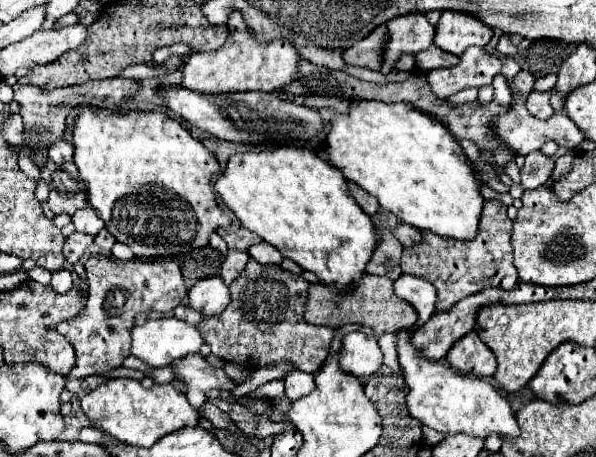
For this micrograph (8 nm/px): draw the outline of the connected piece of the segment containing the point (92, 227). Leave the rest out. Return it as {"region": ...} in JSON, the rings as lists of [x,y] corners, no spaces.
{"region":[[[90,206],[76,210],[76,214],[72,216],[72,222],[74,222],[76,230],[80,230],[84,234],[90,234],[90,236],[96,236],[104,228],[104,222],[100,220],[100,216]]]}

